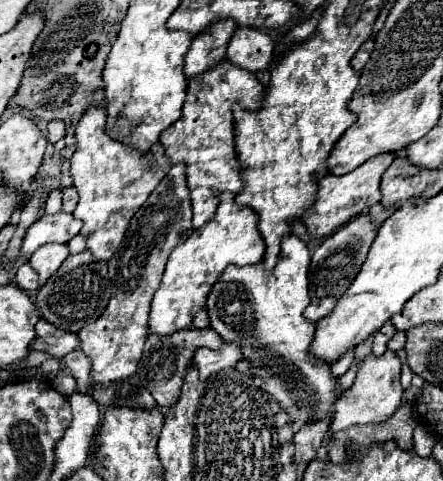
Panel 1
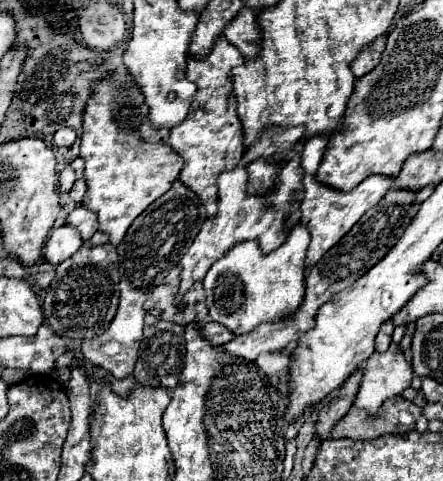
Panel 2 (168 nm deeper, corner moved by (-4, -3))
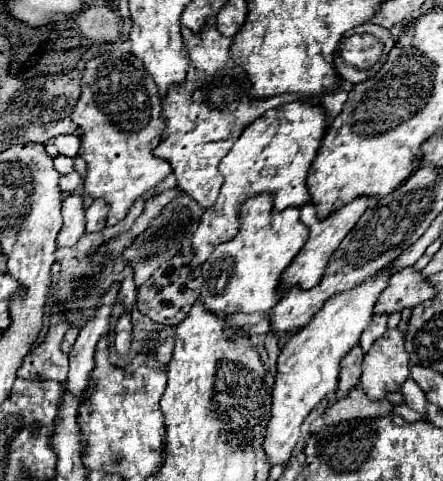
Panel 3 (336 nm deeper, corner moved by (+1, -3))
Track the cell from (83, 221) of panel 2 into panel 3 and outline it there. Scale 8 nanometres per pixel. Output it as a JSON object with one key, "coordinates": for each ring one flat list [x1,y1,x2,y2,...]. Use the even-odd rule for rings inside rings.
{"coordinates":[[97,198,85,212,87,216,87,232,101,232,105,228,105,220,107,220,107,212,109,206,105,200]]}

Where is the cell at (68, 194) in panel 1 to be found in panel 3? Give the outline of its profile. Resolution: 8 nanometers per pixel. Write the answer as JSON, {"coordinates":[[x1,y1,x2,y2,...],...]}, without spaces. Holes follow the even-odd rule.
{"coordinates":[[75,170,59,178,59,188,61,188,63,192,75,192,79,186,81,186,81,174,75,172]]}

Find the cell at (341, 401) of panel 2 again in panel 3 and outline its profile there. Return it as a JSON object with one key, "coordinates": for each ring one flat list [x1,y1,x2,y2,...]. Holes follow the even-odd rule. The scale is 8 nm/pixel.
{"coordinates":[[357,344,343,356,341,360,341,370,339,370,339,386,337,386,337,398,343,398,351,386,359,384,361,376,361,360,363,360,363,350]]}

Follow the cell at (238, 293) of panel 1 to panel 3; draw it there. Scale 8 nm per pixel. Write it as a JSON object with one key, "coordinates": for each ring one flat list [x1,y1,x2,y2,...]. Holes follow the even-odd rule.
{"coordinates":[[269,192,245,200,239,210,241,226,237,236,229,242,219,244,201,266,201,300,217,316,231,316,237,312,269,312,281,300,281,274,305,246,309,230,299,218,299,208,287,208,272,216,272,205]]}

